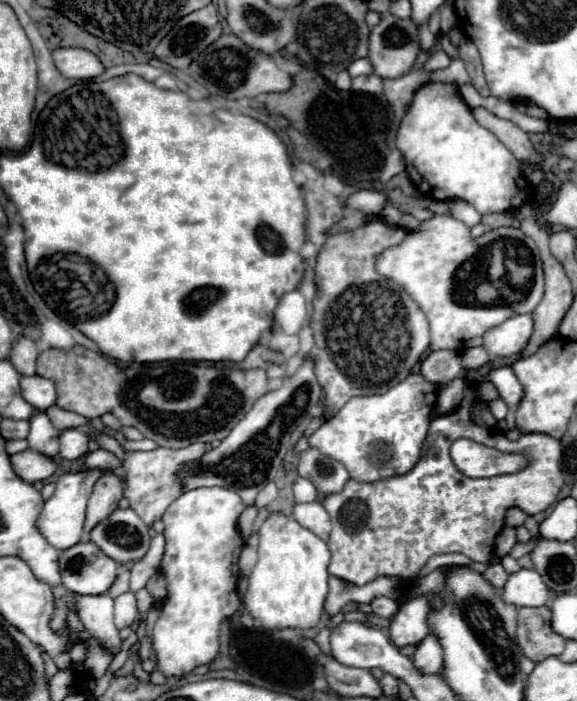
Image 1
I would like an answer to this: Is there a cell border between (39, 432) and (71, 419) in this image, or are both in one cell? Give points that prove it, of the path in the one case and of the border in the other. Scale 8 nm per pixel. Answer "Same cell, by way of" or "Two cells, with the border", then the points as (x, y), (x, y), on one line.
Two cells, with the border (46, 412), (46, 415), (51, 419), (52, 425), (58, 431), (61, 432)

